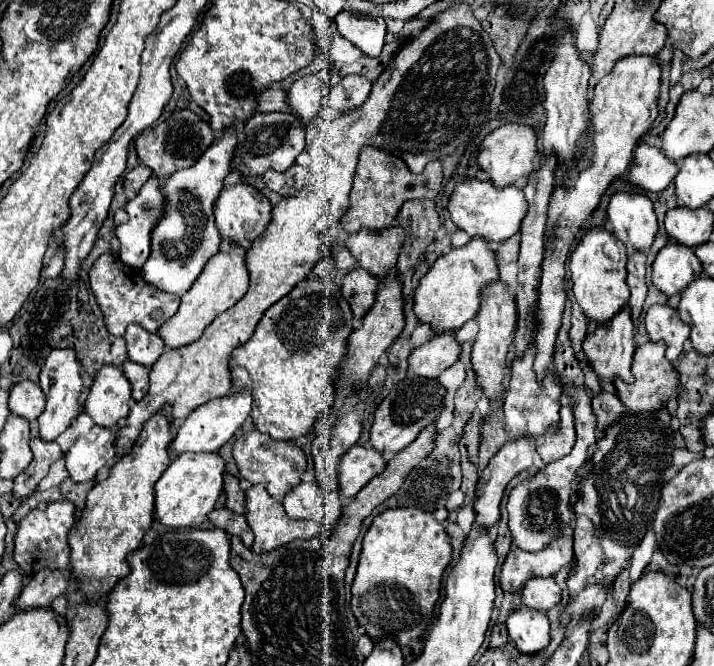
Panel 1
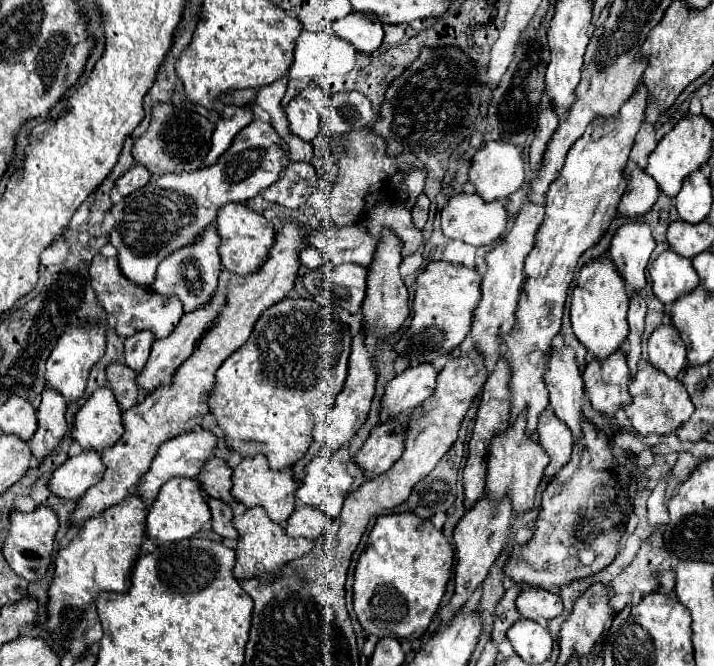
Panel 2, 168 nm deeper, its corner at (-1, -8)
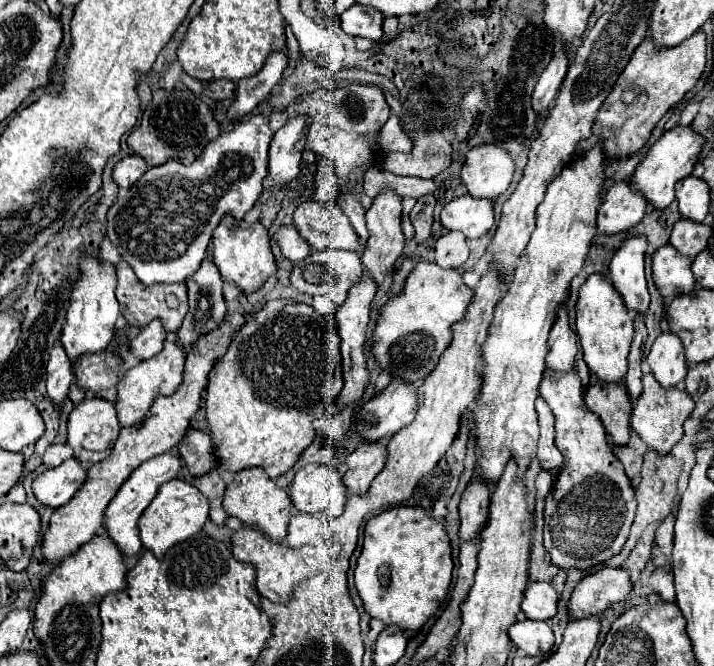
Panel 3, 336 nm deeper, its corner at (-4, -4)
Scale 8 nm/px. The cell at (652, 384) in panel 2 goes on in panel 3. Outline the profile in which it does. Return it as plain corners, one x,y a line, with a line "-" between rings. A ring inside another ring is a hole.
647,373
643,375
643,395
637,399
631,415
631,427
639,433
645,445
657,453
669,453
671,447
683,437
683,421
693,411
693,401
685,391
663,389
657,379

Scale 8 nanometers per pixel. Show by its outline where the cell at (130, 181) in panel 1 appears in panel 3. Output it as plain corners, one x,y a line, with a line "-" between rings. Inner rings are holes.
129,155
129,157
123,157
121,161
115,163
115,167
113,167
113,181
119,187
129,189
145,171
147,171
145,159
139,157
139,155

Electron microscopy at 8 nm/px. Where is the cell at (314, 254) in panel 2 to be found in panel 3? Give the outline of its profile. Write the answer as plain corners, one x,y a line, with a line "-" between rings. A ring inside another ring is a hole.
281,225
275,233
275,241
283,253
285,259
291,263
301,261
311,253
311,247
305,243
305,239
299,235
299,231
293,225

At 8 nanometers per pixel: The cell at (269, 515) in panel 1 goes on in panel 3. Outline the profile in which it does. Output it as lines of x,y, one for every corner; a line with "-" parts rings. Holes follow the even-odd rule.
313,513
313,516
323,521
321,535
313,543
309,543
301,549
291,549
285,543
273,545
263,533
259,533
257,529
251,529
251,527
247,529
245,525
239,531
235,531
235,535
231,537
233,539
233,557
257,567
257,589
259,589
261,597
265,597
273,603
285,603
285,601
289,601
289,597
293,595
293,589
297,585
301,585
309,577
321,577
325,573
323,569
331,561
329,549
335,539
335,519
330,519
325,513

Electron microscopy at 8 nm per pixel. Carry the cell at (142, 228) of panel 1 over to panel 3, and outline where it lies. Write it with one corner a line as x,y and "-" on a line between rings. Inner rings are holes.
265,115
239,121
223,131
217,141
211,141
191,165
169,161
149,167
125,197
109,207
107,237
145,285
189,279
205,259
219,221
225,215
233,215
235,221
245,217
263,193
271,137

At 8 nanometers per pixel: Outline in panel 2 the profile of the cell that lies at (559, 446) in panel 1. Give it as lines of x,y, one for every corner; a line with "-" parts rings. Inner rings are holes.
546,409
538,421
538,437
540,445
550,455
550,463
544,469
544,475
554,477
570,461
572,433
564,421
558,421
558,417
554,417
554,413

